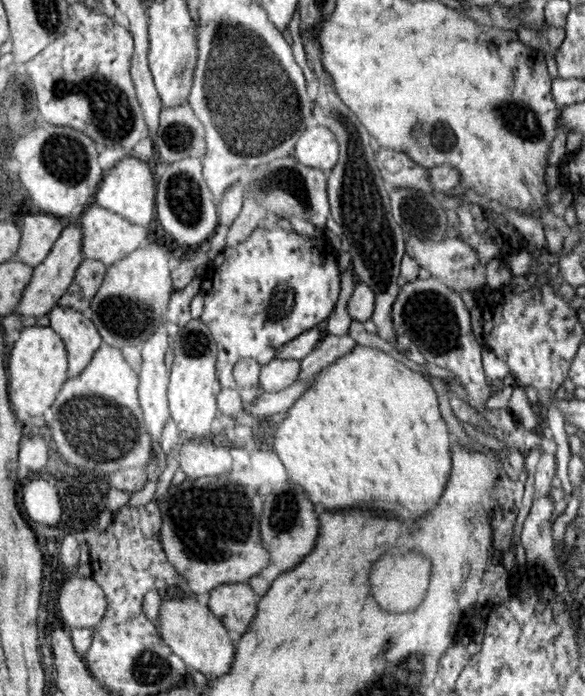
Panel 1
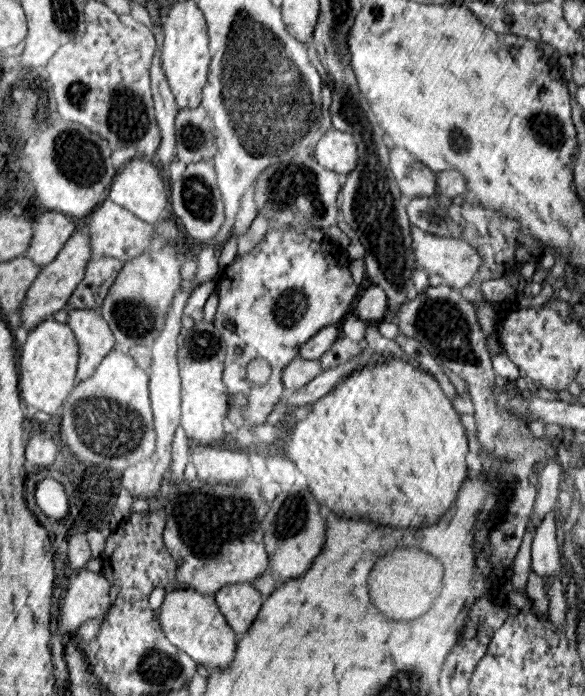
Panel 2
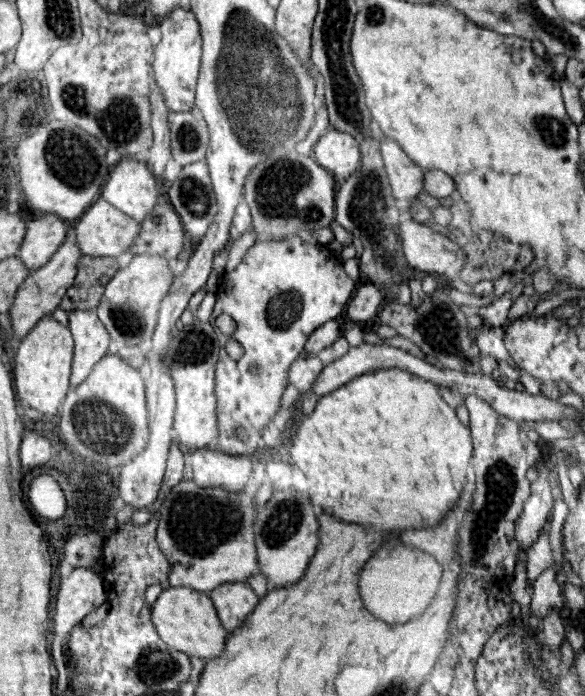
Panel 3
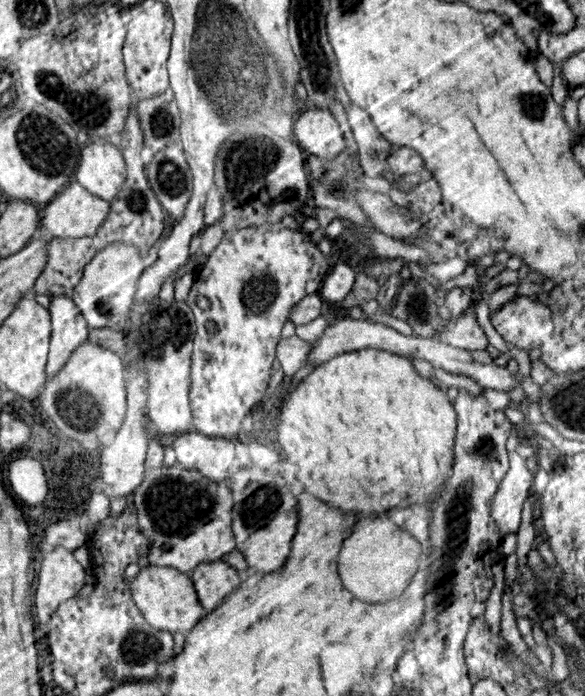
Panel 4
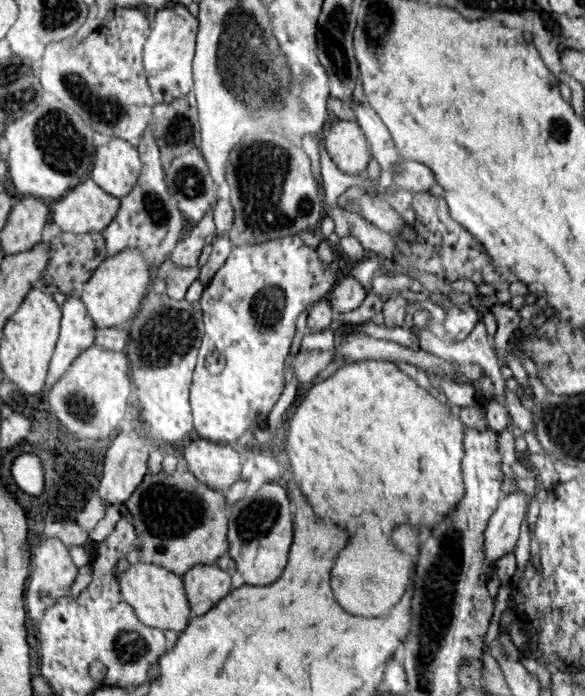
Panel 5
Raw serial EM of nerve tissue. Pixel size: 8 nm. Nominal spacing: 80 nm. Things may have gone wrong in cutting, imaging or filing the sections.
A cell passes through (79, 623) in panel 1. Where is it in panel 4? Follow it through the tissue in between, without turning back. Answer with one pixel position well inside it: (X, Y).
(62, 576)

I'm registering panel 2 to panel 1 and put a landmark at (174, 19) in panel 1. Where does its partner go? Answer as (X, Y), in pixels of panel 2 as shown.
(196, 19)

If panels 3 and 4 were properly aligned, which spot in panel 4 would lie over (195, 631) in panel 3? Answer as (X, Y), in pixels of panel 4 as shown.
(182, 612)

